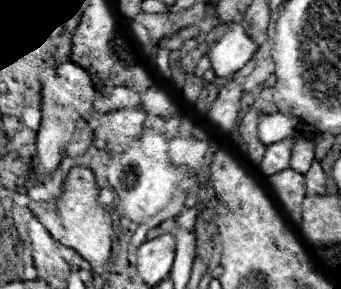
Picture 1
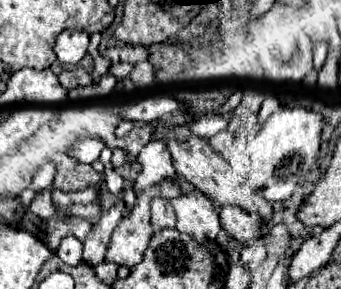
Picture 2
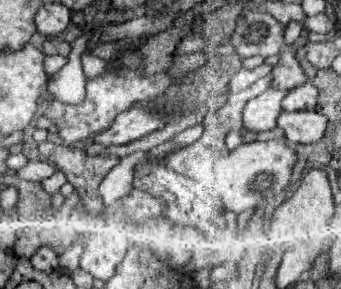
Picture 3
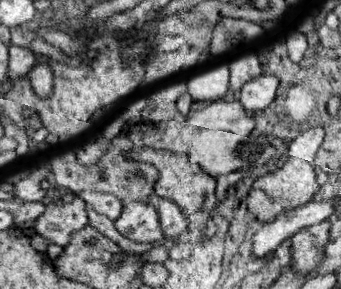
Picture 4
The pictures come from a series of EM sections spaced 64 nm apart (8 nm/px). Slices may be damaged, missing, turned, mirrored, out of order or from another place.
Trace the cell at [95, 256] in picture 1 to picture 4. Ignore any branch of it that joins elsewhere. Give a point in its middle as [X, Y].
[295, 186]

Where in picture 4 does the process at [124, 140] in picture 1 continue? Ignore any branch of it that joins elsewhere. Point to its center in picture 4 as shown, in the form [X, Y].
[172, 222]

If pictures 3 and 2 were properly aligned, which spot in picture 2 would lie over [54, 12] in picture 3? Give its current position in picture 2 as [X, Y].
[69, 42]

